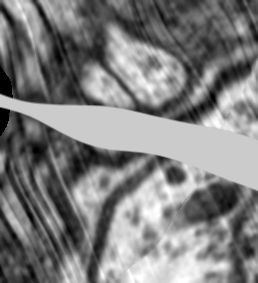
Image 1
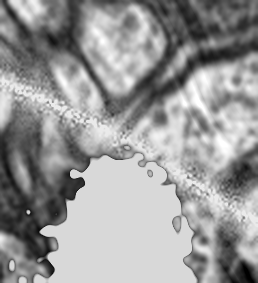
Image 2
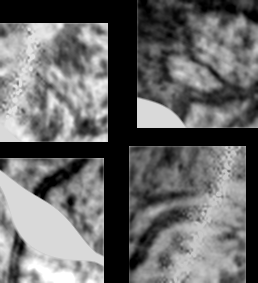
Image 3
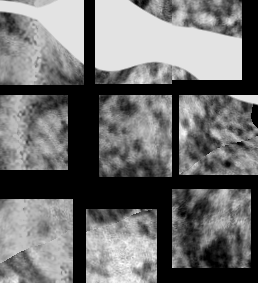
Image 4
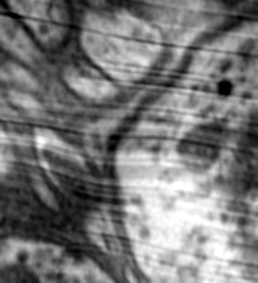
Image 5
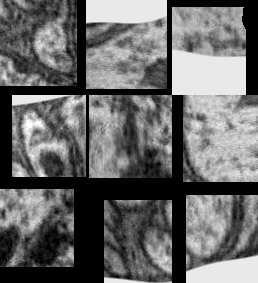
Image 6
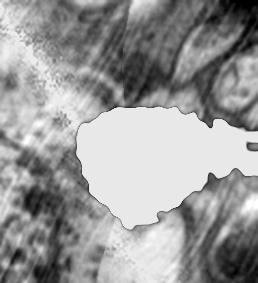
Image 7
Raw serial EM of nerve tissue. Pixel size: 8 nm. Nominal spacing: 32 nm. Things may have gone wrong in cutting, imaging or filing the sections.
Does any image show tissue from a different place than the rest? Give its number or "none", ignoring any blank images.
none

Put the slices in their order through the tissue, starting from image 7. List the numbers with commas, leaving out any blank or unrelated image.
7, 5, 6, 2, 1, 3, 4

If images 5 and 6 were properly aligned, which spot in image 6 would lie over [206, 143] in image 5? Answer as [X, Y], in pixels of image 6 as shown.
[0, 248]

